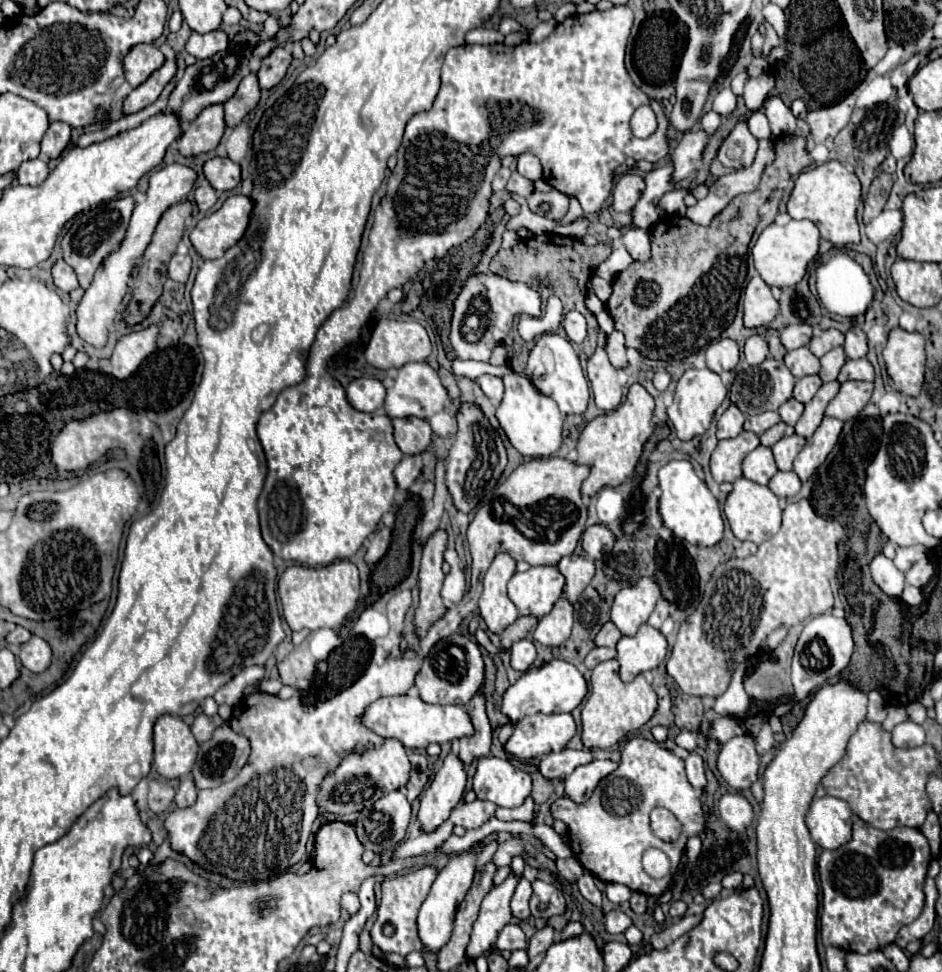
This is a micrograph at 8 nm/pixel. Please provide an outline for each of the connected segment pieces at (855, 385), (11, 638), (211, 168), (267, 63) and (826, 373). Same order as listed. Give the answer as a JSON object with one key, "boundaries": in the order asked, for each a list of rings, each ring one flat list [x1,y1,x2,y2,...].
{"boundaries":[[[845,381,835,399,827,405,825,415,841,421,855,420,873,393,873,383]],[[15,627,11,633,7,633,7,637,5,637,5,641,7,643,15,643,15,645,21,645,21,643,25,643,25,641,29,641,31,639,31,633,27,631,27,629,23,629,23,627]],[[213,157,203,165,205,179,215,191,235,189,241,181,241,169,229,157]],[[277,47,273,49,263,61,261,67,257,71,257,79,259,79,259,87,261,89,271,89,275,87,287,73,287,67,291,63,291,53,287,53,285,49]],[[835,347,835,349,831,349,829,353,825,353,825,355,821,357,821,371,819,371,821,381,823,381,823,383,835,381,845,361,847,361,847,357,845,357,843,347]]]}

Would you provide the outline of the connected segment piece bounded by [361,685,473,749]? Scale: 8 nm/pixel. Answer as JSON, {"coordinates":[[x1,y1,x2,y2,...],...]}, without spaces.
{"coordinates":[[414,685,406,695,377,699,363,711,363,717,361,717,363,725,385,739,391,737,391,739,401,741,405,745,405,749,425,749,431,743,441,745,441,743,447,743,453,739,473,735,471,717,463,707,459,707,459,705,429,705,429,703,421,701,419,697,407,697,417,694,418,689]]}

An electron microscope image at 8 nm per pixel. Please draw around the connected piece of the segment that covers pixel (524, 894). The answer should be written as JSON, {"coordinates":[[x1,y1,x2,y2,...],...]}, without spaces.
{"coordinates":[[523,877,515,889,515,895,511,899,511,913,519,921,525,921,529,917,529,897,531,897,531,883]]}

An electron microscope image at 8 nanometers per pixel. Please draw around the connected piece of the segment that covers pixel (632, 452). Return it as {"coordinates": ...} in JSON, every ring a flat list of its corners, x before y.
{"coordinates":[[631,385,627,399,613,411,599,415,587,427,583,429,579,441,577,441,577,465,589,467,589,477,581,485,583,495,595,495,603,487,619,487,629,475,633,475,635,465,641,457,641,449,645,441,653,433,651,417,653,417,655,401,653,397,639,385]]}

